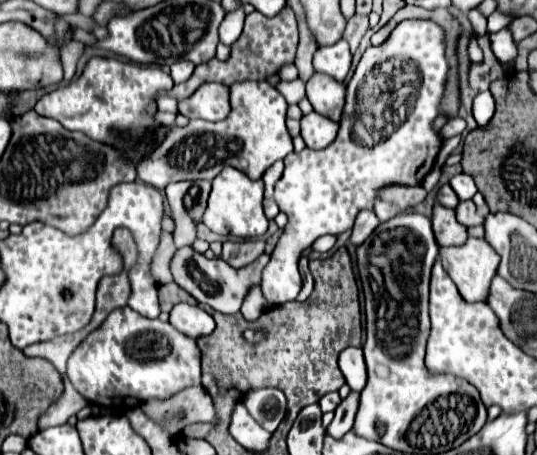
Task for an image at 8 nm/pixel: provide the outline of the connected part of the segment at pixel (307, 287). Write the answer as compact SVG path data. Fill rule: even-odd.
M306 257L300 259L300 275L302 275L302 291L296 297L296 301L306 301L310 297L310 293L314 291L314 279L312 279L312 273L308 269L308 259Z

